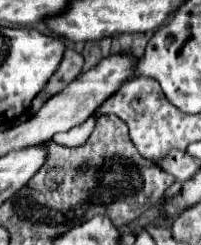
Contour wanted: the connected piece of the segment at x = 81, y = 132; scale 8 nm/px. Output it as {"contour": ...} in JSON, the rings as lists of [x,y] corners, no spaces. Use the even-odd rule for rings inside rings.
{"contour":[[[88,119],[86,123],[76,125],[76,127],[72,127],[72,129],[66,131],[66,133],[54,135],[52,139],[54,139],[56,143],[64,143],[66,147],[76,147],[76,145],[84,143],[84,139],[88,139],[88,135],[92,133],[92,127],[94,127],[94,125],[96,125],[96,121],[94,121],[94,119]]]}

